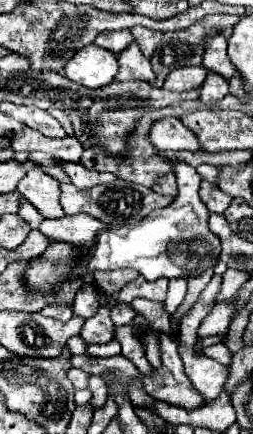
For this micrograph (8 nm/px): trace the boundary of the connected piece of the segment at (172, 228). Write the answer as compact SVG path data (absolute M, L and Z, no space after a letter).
M173 161L171 165L179 185L177 199L165 209L149 213L137 227L111 227L97 233L97 243L91 259L87 259L85 273L129 267L139 271L147 281L157 281L159 277L189 279L215 267L221 253L221 241L207 225L209 209L199 199L201 177L189 163Z

